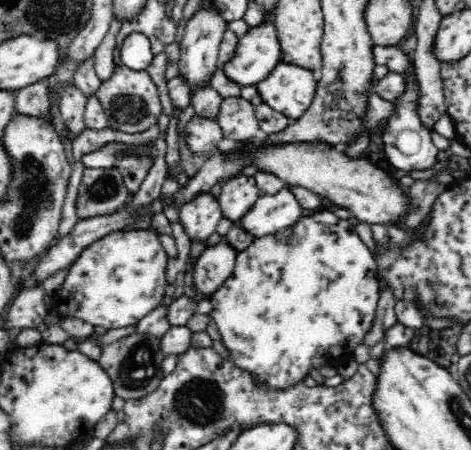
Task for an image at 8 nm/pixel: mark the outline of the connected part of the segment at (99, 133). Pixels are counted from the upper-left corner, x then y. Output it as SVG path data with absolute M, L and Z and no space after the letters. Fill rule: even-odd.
M110 126L107 129L95 130L85 128L79 137L72 142L72 153L76 161L82 160L82 156L93 153L104 147L109 142L123 142L133 145L135 135L133 133L121 133Z

